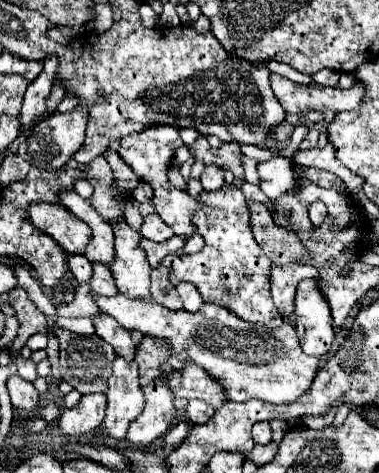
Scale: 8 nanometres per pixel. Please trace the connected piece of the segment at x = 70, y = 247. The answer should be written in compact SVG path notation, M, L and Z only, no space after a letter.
M40 203L30 207L30 221L54 237L68 253L84 255L88 241L92 239L92 231L84 221L70 215L66 209L50 203Z

